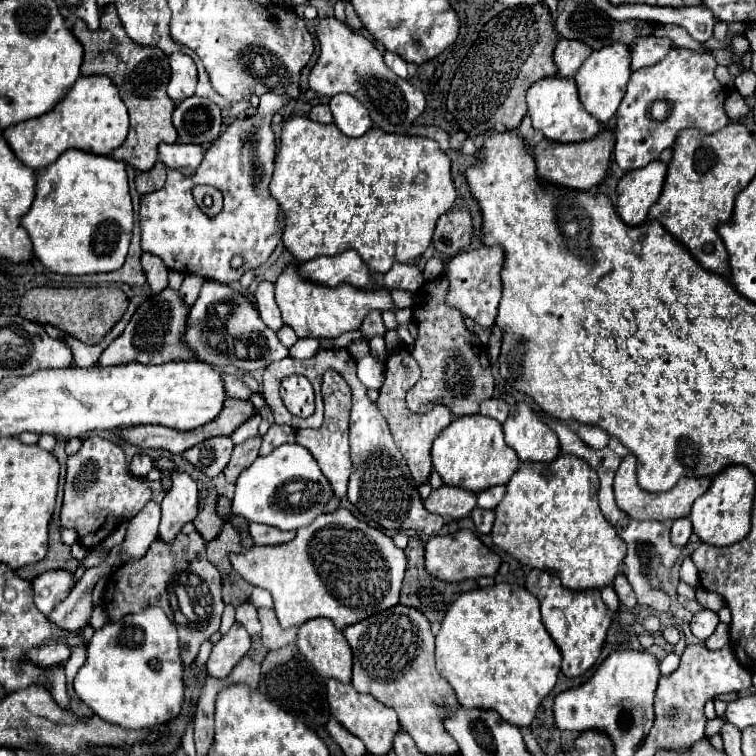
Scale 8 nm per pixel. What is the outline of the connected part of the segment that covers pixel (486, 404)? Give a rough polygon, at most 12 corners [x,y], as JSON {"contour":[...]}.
{"contour":[[487,399],[481,403],[481,415],[503,423],[509,405],[503,399]]}

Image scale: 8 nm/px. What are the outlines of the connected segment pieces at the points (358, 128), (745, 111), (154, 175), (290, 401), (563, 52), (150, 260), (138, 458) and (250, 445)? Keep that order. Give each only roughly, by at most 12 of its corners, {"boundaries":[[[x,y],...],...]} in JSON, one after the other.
{"boundaries":[[[349,93],[331,97],[333,123],[347,137],[373,125]],[[737,91],[727,95],[725,111],[731,121],[749,115],[745,99]],[[165,165],[137,173],[135,189],[141,195],[153,193],[165,185]],[[307,377],[281,381],[281,399],[289,413],[309,417],[315,409]],[[559,39],[555,65],[561,77],[575,77],[591,47]],[[141,255],[147,283],[153,293],[167,287],[167,273],[161,257]],[[135,455],[131,473],[139,479],[153,469],[151,457]],[[259,435],[235,445],[223,475],[235,483],[239,473],[257,459]]]}

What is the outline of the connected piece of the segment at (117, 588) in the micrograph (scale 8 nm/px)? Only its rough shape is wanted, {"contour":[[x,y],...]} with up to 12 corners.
{"contour":[[193,531],[157,537],[107,583],[111,621],[171,591],[185,667],[219,631],[221,577]]}

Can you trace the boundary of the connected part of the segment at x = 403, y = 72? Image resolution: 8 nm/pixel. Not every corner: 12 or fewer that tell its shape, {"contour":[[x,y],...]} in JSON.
{"contour":[[385,51],[387,67],[397,77],[407,79],[407,63],[391,51]]}

